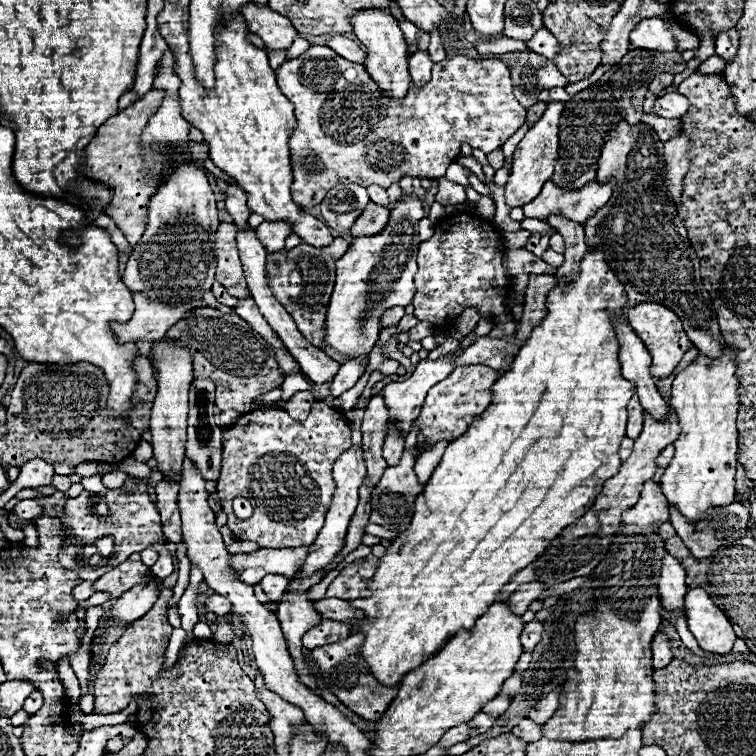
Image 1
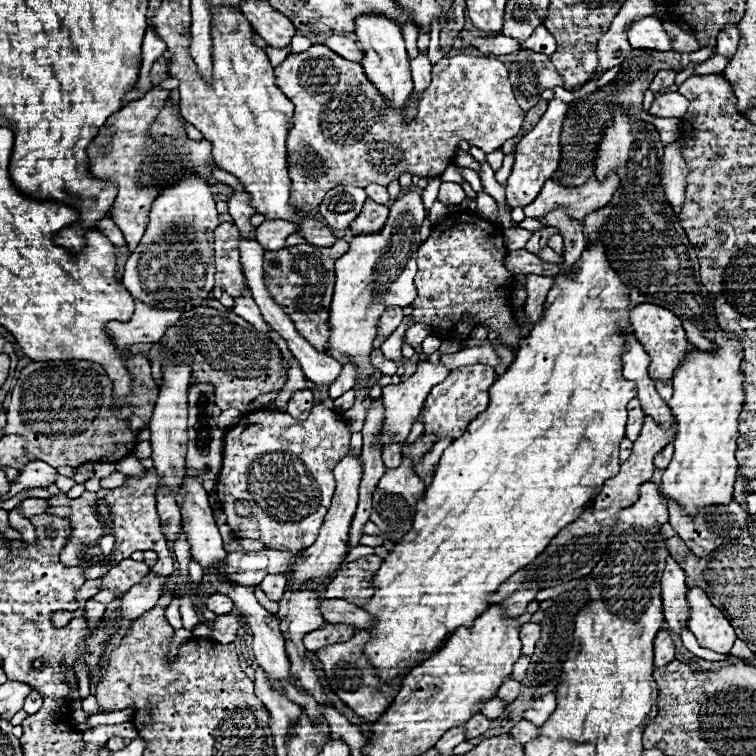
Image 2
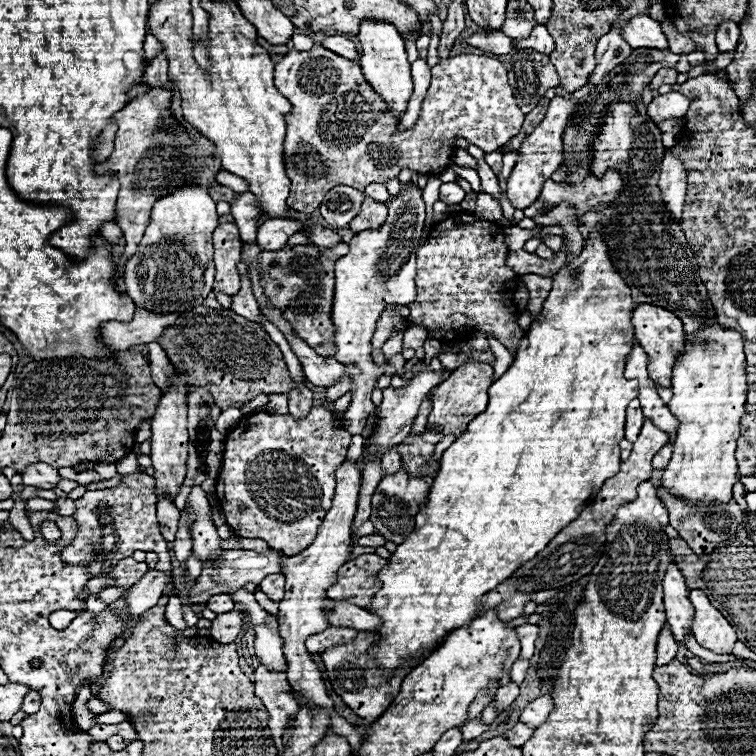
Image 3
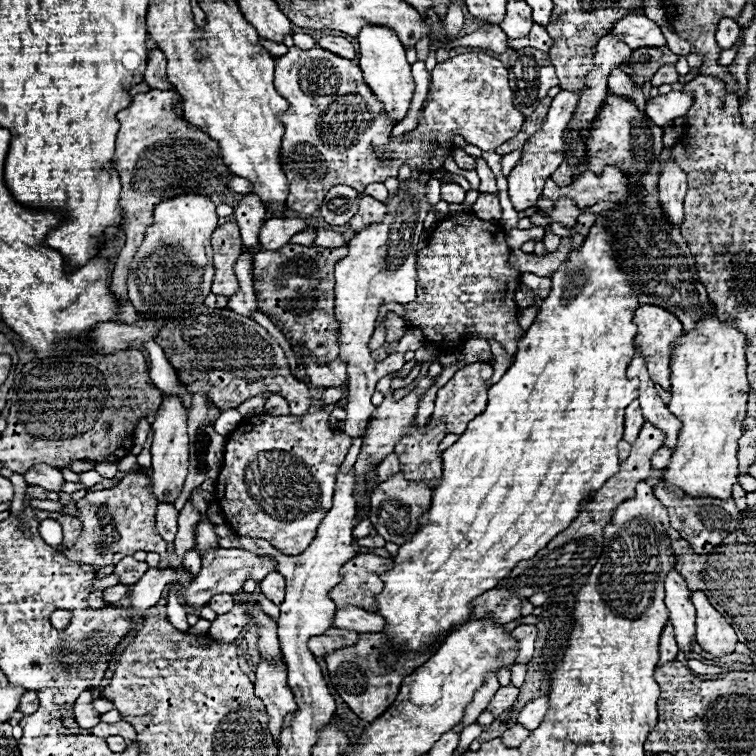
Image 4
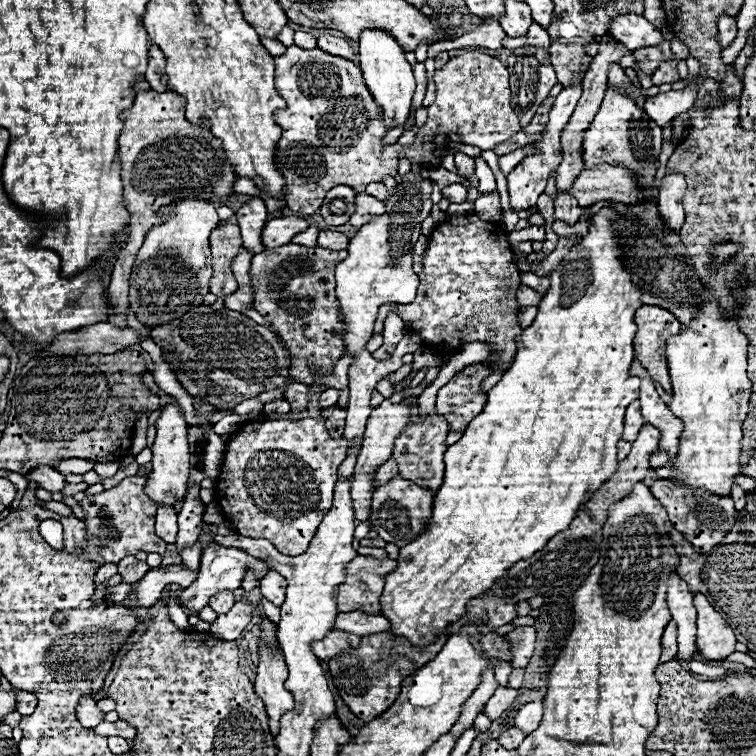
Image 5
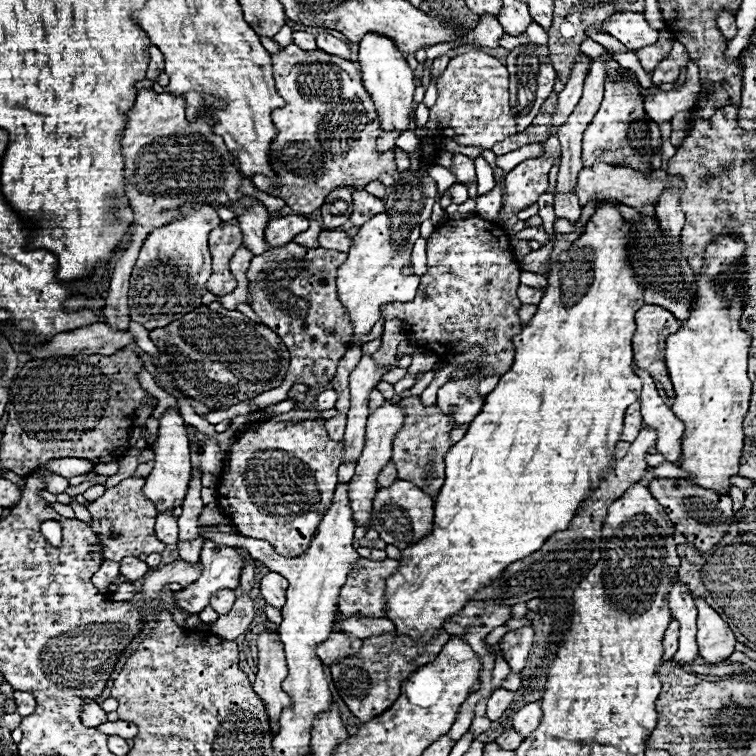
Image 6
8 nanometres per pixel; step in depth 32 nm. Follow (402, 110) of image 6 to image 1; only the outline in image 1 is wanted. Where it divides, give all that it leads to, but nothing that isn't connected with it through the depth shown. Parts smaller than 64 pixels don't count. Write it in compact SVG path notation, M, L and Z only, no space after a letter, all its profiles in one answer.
M362 10L352 16L354 24L354 34L366 46L366 72L370 78L380 86L382 92L386 92L392 100L400 102L410 90L410 72L408 72L408 52L406 52L406 42L402 36L402 30L398 22L384 10Z

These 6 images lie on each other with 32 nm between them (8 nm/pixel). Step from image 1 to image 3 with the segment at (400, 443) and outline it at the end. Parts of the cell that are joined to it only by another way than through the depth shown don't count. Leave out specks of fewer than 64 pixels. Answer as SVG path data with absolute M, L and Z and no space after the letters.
M390 450L388 454L382 456L382 478L388 476L388 474L392 474L392 472L398 472L400 466L402 466L402 464L400 464L398 452L396 452L396 450Z

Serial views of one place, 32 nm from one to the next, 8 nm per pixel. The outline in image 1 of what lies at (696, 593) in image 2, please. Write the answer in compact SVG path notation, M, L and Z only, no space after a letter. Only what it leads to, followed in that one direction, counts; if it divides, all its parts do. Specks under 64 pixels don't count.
M690 588L686 594L686 614L688 614L688 628L698 640L700 648L728 654L736 640L732 624L722 614L718 606L710 600L710 596L702 588Z

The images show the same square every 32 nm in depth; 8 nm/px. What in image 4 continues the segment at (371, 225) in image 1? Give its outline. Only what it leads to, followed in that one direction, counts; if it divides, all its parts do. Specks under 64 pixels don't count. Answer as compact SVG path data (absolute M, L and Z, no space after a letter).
M362 194L358 200L358 212L352 216L350 226L354 232L362 230L366 224L376 224L378 220L382 220L382 216L386 214L386 206L384 202L374 200L372 196Z

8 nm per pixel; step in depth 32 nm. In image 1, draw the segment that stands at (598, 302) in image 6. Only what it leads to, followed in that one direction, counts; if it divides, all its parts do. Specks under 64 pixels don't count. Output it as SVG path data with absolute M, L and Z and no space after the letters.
M590 248L584 254L584 258L580 260L580 274L576 280L558 278L556 288L548 294L548 300L546 300L546 308L548 308L546 318L538 326L534 326L530 338L520 346L520 352L514 356L510 370L504 372L494 382L492 402L486 408L486 412L482 412L482 416L470 424L466 434L462 434L460 438L456 438L454 442L448 444L430 482L424 486L422 496L418 496L410 528L400 538L396 538L392 542L392 546L386 550L386 556L380 558L378 570L372 576L372 580L368 582L372 596L364 598L364 600L350 602L350 604L354 604L354 608L362 608L362 612L366 612L366 616L368 616L364 624L352 624L352 628L354 628L354 632L366 634L366 642L362 644L360 654L368 662L368 666L374 672L374 676L378 678L378 682L382 682L386 686L396 686L410 670L418 668L422 662L426 662L430 656L434 656L446 644L446 640L450 640L450 636L454 636L462 628L470 630L474 626L476 618L482 616L486 612L486 608L494 602L494 596L500 592L500 588L518 570L522 570L530 562L534 562L534 558L540 556L548 548L548 544L554 540L554 536L558 536L558 532L562 528L566 528L568 524L574 524L574 520L578 520L582 516L582 512L586 512L586 508L590 508L590 504L594 504L594 498L602 490L602 484L618 472L618 468L622 464L622 460L618 456L618 448L620 448L620 442L624 440L626 406L628 406L628 400L636 394L636 386L632 382L628 382L626 378L622 378L620 360L618 360L620 340L616 338L616 332L614 332L616 316L622 314L626 318L626 310L624 310L626 304L628 304L628 296L626 296L624 284L618 280L618 276L606 264L602 250Z

